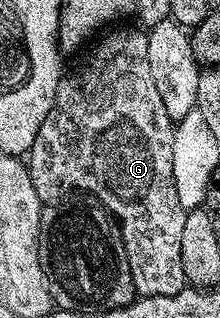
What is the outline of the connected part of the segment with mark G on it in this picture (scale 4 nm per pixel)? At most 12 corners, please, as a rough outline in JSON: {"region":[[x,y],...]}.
{"region":[[147,34],[62,76],[26,152],[41,204],[114,216],[136,295],[186,287],[174,121]]}

